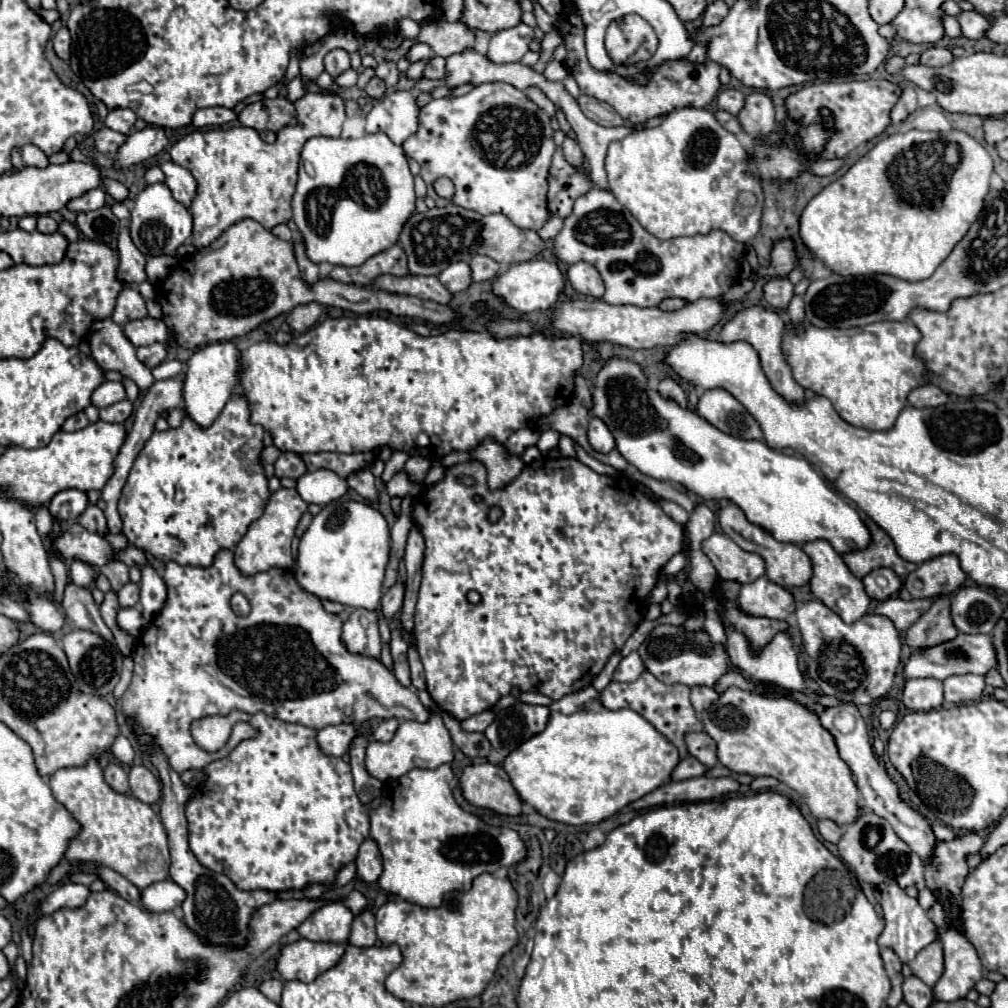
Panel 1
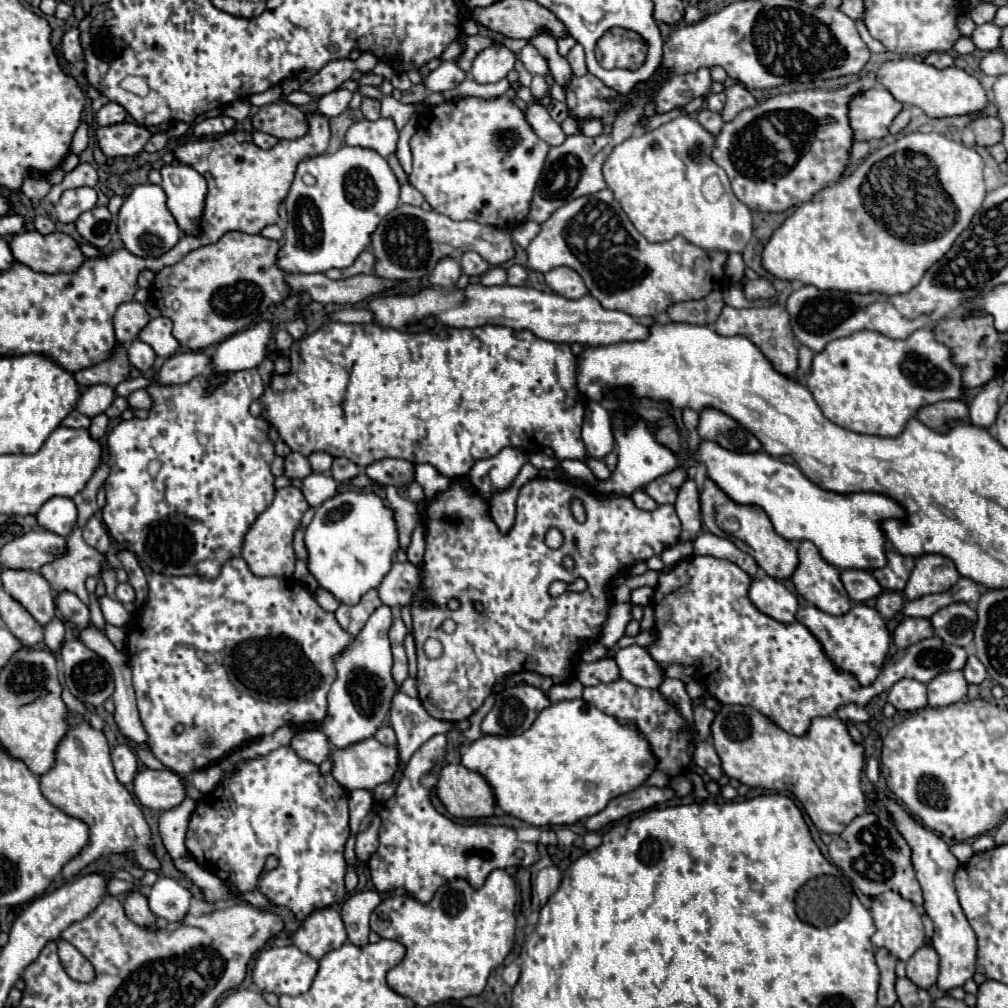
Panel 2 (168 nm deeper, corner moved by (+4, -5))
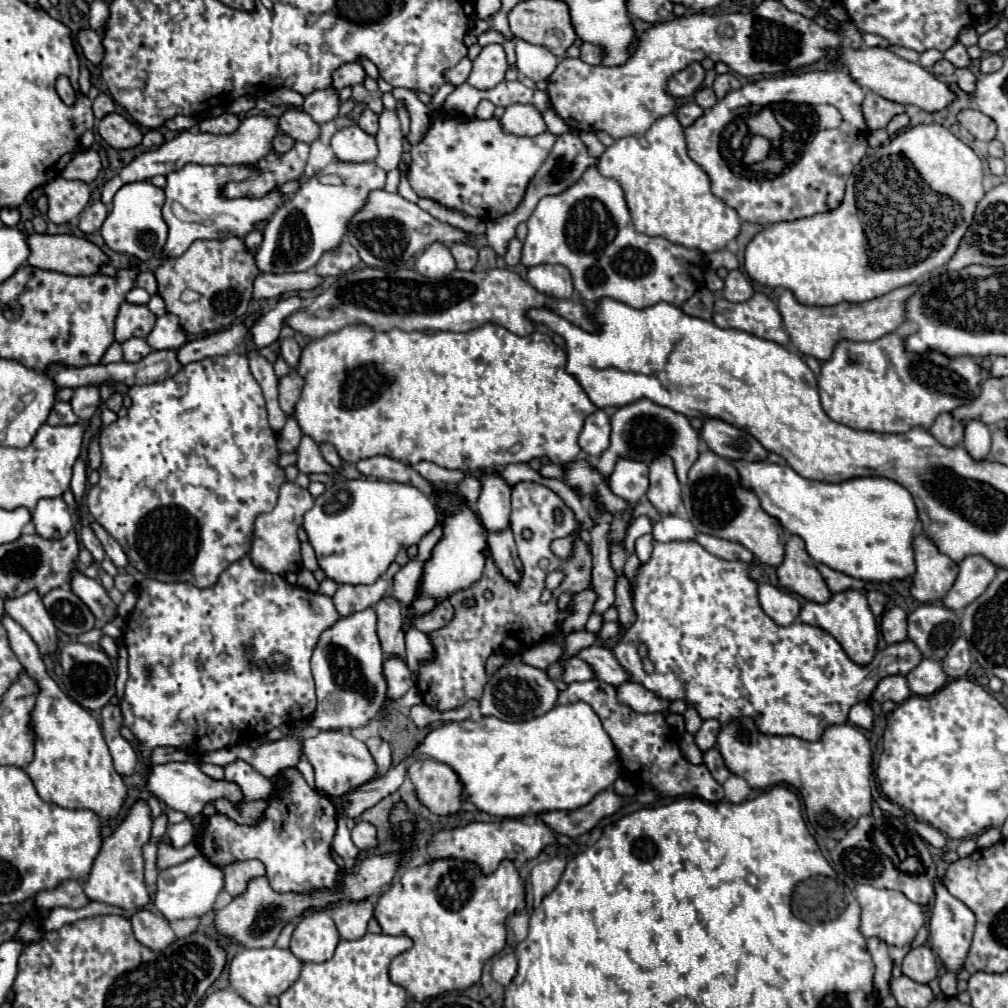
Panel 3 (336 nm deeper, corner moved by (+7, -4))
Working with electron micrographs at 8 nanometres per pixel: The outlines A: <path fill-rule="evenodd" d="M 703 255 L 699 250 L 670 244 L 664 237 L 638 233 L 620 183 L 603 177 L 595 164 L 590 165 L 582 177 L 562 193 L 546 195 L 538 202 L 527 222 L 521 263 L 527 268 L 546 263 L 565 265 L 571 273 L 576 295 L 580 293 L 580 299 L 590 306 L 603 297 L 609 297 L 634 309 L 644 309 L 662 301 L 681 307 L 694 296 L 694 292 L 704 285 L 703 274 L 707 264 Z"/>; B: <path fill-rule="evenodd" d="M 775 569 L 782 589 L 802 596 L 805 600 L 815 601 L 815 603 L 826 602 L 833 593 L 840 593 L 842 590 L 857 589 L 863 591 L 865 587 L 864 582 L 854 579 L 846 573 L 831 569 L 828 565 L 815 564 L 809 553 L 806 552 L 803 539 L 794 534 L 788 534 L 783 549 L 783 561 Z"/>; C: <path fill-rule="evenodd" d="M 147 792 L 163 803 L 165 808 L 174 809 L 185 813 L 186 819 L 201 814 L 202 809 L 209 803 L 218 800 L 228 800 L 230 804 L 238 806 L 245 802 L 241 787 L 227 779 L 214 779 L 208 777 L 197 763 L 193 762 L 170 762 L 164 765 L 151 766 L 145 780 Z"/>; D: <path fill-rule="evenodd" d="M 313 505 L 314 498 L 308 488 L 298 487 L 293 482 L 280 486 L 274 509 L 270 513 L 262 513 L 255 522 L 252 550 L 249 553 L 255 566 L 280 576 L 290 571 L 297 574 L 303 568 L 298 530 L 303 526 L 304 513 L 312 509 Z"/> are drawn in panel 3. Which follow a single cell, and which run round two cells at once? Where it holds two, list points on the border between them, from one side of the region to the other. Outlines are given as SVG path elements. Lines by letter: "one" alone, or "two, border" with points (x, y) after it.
A: one
B: two, border (815, 564), (814, 567), (825, 582), (826, 587), (832, 593)
C: one
D: one

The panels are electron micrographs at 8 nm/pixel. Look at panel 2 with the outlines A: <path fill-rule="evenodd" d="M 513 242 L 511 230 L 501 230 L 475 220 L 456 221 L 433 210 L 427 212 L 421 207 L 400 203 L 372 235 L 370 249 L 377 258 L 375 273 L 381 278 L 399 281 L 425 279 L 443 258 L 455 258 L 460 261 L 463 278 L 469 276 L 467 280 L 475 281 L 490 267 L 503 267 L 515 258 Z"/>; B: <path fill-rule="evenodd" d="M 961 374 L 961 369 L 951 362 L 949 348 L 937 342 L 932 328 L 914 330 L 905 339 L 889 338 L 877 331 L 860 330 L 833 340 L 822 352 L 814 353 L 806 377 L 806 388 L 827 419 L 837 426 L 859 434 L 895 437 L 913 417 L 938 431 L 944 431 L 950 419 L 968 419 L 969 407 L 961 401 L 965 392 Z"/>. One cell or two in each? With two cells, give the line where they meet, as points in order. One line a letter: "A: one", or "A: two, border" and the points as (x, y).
A: two, border (460, 260), (467, 251), (475, 251), (490, 266)
B: two, border (960, 399), (940, 399), (923, 405), (916, 412), (916, 416)

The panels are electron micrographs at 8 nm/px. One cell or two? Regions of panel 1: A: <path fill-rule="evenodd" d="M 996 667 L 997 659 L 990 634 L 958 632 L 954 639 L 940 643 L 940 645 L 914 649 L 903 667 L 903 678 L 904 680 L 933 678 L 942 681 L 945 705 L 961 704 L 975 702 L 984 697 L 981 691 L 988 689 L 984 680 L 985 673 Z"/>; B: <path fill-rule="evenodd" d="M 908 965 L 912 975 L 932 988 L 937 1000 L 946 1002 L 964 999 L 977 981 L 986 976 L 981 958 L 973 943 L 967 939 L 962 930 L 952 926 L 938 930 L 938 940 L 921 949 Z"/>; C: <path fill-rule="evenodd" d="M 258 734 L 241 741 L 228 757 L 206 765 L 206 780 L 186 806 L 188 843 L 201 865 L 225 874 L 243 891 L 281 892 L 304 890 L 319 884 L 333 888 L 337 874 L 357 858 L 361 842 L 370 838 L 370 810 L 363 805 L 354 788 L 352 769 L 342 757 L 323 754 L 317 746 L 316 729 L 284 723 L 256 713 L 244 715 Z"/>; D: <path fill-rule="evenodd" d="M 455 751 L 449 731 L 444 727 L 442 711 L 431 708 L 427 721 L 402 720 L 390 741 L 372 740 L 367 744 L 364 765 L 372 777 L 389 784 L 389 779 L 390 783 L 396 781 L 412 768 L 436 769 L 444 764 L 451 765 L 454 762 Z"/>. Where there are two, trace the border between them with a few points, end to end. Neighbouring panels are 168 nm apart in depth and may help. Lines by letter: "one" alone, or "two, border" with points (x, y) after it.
A: two, border (983, 676), (972, 672), (964, 672), (948, 676), (942, 682)
B: two, border (939, 939), (943, 954), (943, 969), (932, 988)
C: one
D: one

